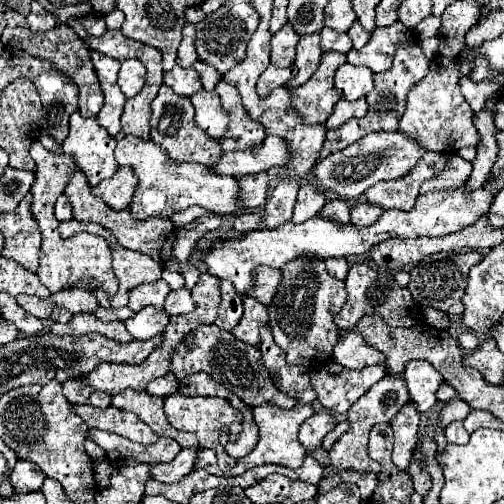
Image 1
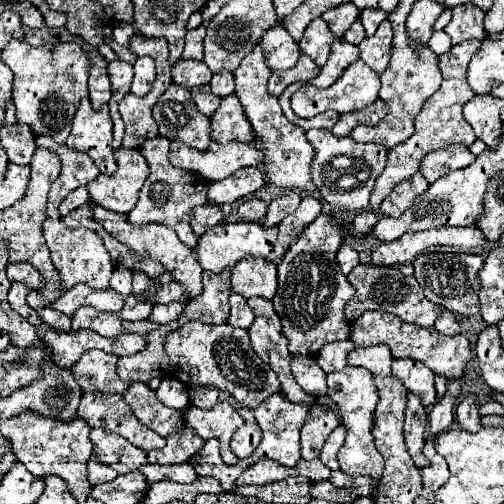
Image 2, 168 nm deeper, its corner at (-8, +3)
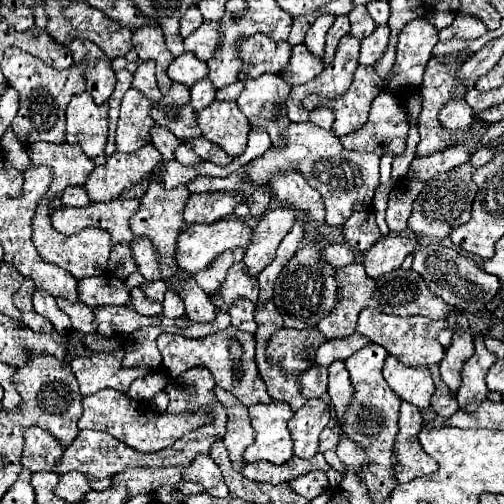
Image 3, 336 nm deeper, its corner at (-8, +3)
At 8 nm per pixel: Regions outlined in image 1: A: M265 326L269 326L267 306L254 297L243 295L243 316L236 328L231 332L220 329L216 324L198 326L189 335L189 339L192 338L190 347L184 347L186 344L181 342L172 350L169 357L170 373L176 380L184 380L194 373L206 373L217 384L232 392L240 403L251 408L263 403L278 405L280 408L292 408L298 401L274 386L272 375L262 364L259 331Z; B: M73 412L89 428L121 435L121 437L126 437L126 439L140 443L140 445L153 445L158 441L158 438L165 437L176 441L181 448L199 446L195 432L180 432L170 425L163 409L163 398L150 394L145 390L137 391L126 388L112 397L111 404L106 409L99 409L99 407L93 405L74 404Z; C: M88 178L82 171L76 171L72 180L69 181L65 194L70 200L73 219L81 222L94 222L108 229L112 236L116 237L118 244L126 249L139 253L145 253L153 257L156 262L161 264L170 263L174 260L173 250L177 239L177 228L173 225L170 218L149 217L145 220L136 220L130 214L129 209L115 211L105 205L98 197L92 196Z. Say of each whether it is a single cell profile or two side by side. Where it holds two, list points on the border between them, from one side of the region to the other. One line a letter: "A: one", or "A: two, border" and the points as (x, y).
A: two, border (231, 334), (245, 342), (258, 348)
B: two, border (111, 403), (113, 406), (131, 410), (158, 437)
C: one

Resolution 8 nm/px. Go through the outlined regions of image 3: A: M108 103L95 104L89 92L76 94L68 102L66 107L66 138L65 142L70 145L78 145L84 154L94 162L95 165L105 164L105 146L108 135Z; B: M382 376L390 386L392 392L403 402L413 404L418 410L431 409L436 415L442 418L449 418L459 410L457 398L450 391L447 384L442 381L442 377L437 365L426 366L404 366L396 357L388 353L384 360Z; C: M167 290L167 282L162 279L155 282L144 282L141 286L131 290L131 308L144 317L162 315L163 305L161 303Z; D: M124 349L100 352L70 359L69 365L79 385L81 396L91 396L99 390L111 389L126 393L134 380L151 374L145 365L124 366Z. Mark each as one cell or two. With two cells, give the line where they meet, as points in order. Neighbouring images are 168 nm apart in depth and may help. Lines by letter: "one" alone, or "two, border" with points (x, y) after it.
A: one
B: two, border (428, 367), (427, 370), (431, 376), (434, 388), (430, 398), (430, 408)
C: two, border (139, 287), (145, 295), (160, 303)
D: one

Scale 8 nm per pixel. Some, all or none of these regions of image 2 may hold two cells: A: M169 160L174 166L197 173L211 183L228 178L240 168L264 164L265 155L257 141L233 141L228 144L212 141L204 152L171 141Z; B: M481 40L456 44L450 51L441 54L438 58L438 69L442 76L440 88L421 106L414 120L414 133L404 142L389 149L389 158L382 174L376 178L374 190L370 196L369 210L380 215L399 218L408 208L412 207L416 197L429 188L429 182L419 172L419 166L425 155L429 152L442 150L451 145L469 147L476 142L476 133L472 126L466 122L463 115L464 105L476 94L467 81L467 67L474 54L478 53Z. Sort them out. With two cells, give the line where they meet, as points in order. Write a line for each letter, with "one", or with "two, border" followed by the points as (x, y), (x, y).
A: one
B: two, border (418, 171), (400, 181), (379, 202), (379, 212)

